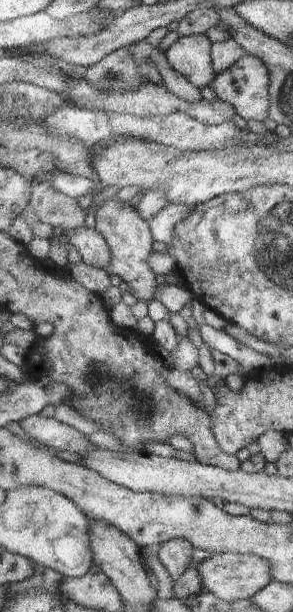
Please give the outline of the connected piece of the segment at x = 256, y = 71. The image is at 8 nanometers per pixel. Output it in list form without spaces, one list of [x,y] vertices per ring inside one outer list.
[[[254,55],[241,59],[241,117],[266,123],[271,118],[271,74],[267,64]]]

